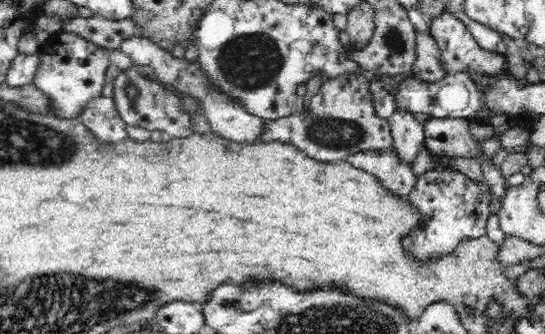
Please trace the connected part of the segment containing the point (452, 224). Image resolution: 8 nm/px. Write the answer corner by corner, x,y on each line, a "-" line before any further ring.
449,167
429,170
418,178
416,187
409,197
418,208
422,208
422,212
433,215
433,221
429,226
420,234
414,234
414,243
410,243
410,247
414,247
418,255
428,256
436,252
450,251
464,235
478,237
486,234
492,191
484,178
483,181
474,181
473,177

